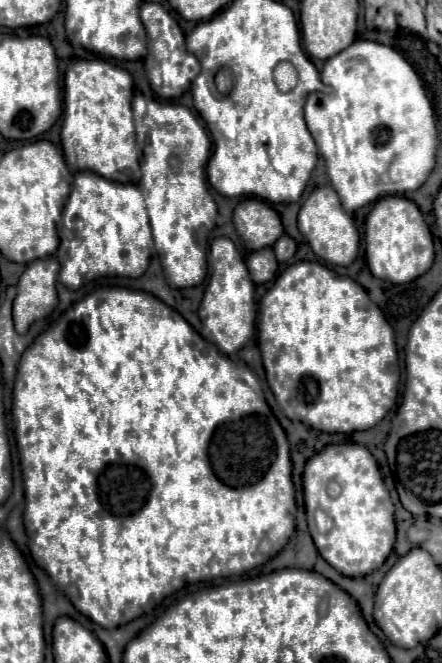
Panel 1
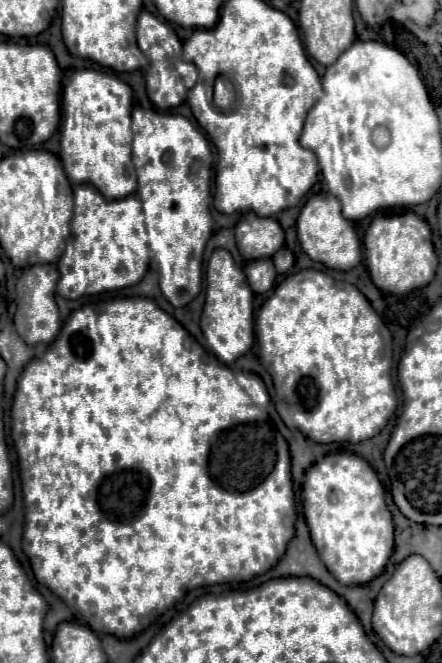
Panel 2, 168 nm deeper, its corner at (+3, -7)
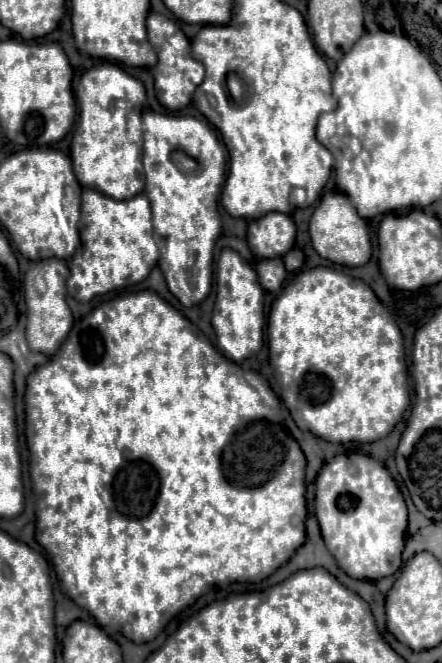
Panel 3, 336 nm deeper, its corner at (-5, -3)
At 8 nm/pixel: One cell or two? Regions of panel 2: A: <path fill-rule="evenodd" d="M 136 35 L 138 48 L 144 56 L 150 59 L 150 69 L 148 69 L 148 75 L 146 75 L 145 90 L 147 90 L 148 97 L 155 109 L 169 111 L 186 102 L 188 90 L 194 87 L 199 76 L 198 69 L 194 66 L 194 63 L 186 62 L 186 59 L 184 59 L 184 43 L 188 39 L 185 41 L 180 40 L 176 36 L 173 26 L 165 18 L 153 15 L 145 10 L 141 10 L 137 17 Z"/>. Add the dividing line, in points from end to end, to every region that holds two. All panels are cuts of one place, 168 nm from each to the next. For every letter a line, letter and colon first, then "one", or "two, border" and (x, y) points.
A: one

